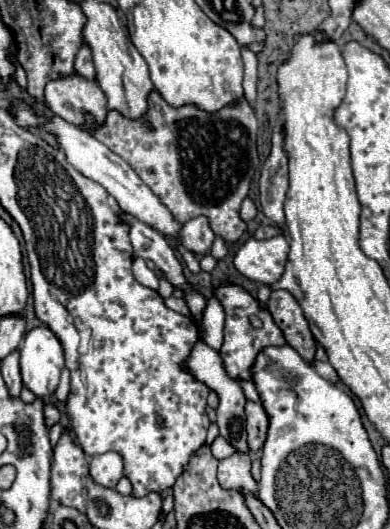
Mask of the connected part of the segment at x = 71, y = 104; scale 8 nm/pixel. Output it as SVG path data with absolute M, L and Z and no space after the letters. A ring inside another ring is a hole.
M77 74L61 76L51 80L45 86L45 104L53 114L67 118L67 122L75 122L83 126L83 110L91 110L95 118L103 118L103 110L107 110L107 98L103 90L93 80L79 78Z

